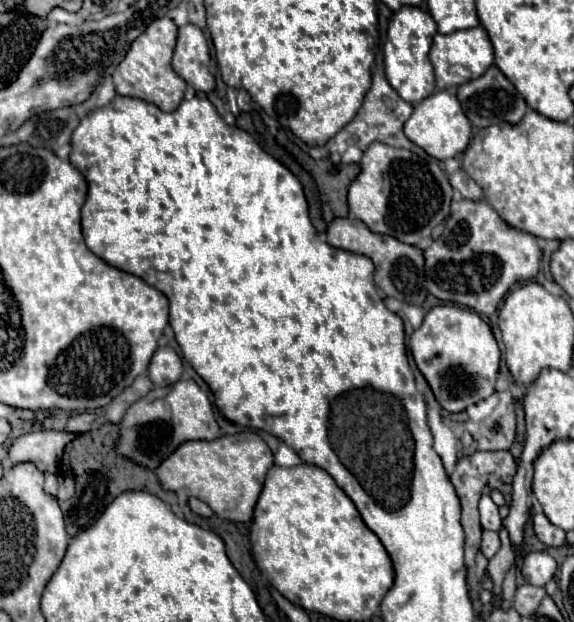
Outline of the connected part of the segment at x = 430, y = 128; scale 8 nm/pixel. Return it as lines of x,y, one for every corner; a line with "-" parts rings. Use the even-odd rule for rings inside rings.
438,90
432,96
424,98
420,104
416,104
410,120
404,124
404,132
416,146
420,146
426,154
430,154
436,160
448,160
462,154
472,138
472,126
456,94
446,90

